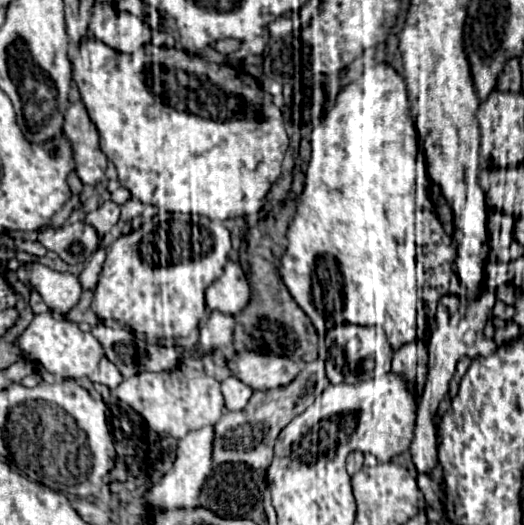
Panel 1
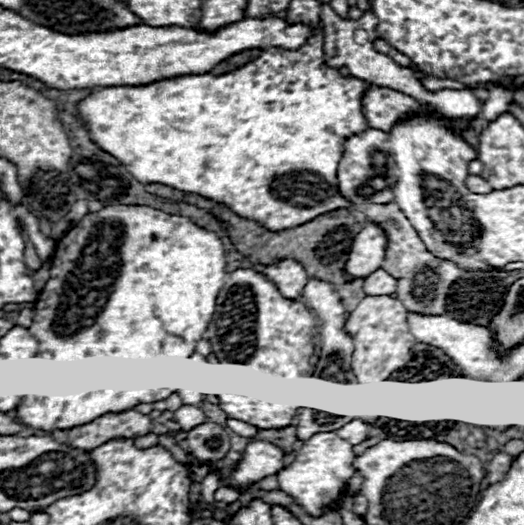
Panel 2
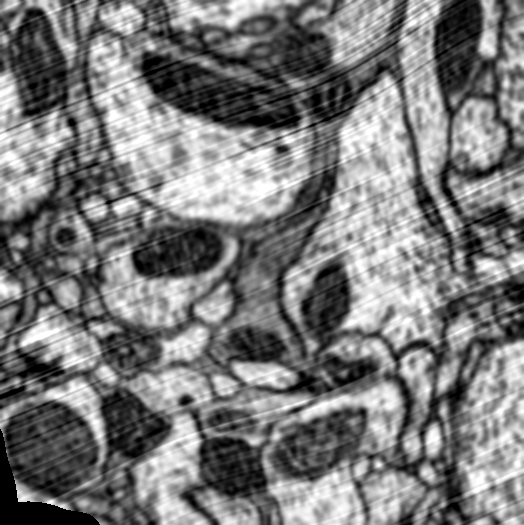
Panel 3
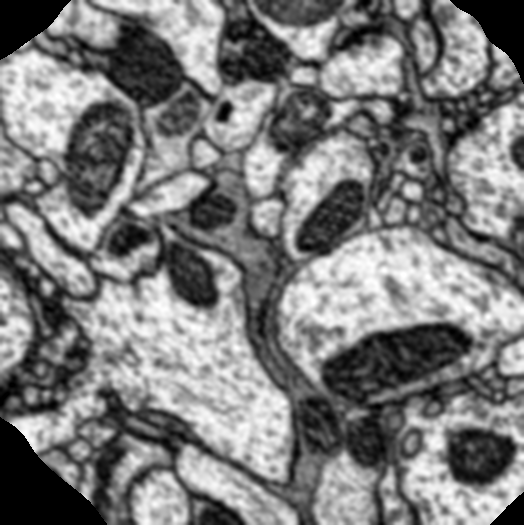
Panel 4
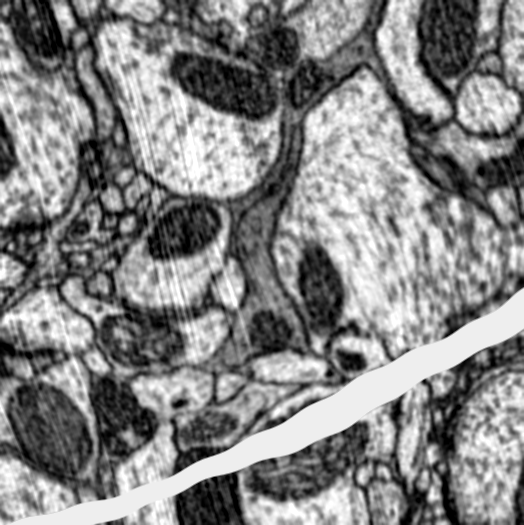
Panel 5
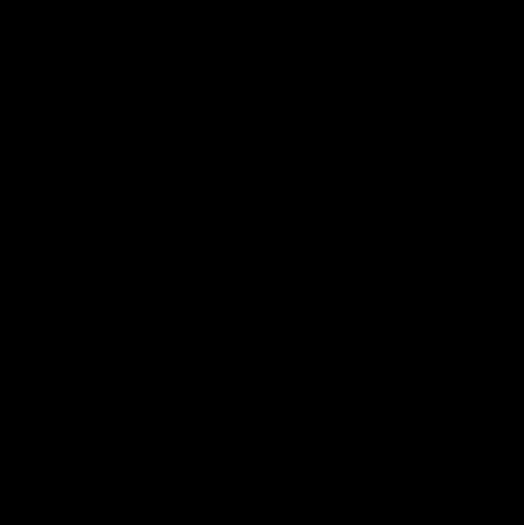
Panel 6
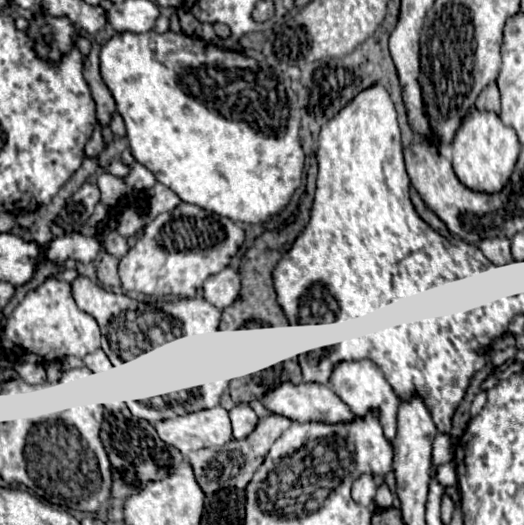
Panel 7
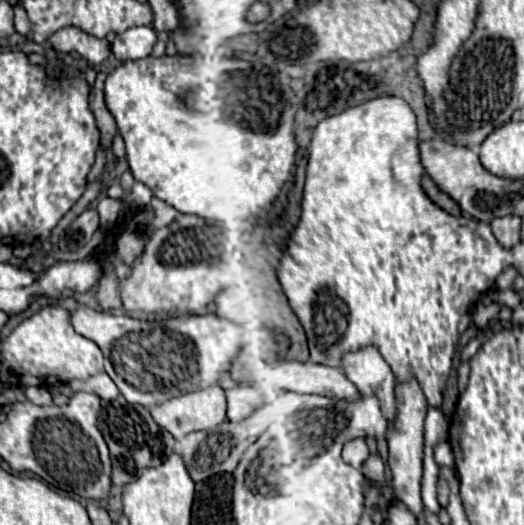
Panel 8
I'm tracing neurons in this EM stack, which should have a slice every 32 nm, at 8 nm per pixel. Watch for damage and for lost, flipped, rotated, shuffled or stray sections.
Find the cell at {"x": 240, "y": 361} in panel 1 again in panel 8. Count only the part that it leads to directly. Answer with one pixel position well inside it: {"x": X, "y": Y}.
{"x": 311, "y": 379}

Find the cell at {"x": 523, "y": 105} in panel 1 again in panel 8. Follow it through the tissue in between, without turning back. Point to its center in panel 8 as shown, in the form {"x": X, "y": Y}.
{"x": 514, "y": 151}

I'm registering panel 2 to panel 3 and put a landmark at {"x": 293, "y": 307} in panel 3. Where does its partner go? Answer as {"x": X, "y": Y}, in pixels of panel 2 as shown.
{"x": 305, "y": 216}

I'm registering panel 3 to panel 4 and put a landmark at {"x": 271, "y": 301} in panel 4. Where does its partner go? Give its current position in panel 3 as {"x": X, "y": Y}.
{"x": 290, "y": 220}

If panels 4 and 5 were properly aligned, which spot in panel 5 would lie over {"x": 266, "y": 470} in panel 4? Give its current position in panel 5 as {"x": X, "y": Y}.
{"x": 369, "y": 79}

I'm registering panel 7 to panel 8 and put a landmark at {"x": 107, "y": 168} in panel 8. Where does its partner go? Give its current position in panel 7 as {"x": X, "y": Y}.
{"x": 107, "y": 143}

